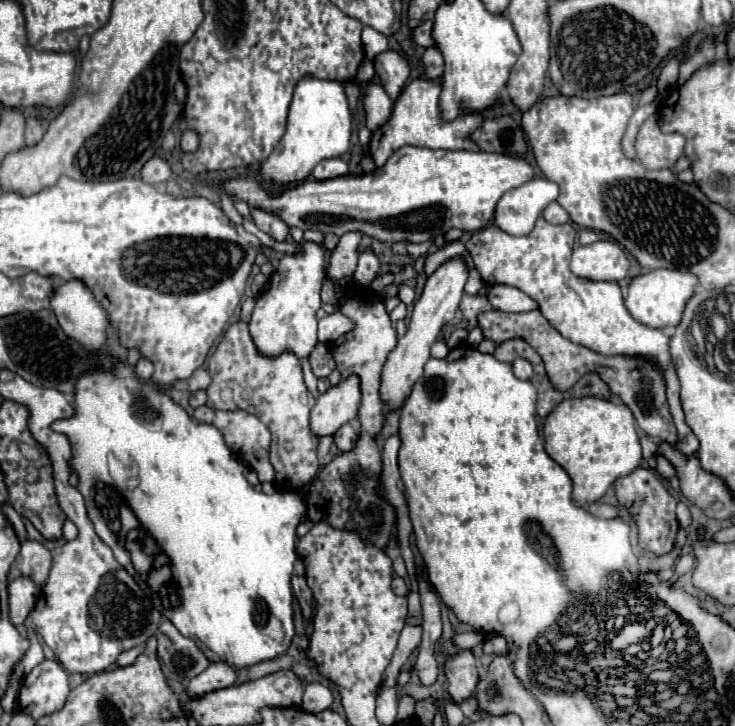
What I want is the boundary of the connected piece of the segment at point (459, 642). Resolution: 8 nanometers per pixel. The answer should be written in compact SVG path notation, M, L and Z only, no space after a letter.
M466 632L455 634L452 639L454 645L459 649L471 649L484 641L484 636L480 632Z

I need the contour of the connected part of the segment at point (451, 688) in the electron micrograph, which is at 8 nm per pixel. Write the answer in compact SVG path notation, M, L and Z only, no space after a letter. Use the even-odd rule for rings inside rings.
M470 650L446 660L446 678L448 692L454 698L454 702L464 702L474 694L478 684L478 670Z

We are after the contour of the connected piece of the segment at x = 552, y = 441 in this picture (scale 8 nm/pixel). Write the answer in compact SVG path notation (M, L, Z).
M592 396L568 398L548 414L544 422L544 448L572 478L572 500L576 506L598 502L618 478L630 474L642 462L642 448L628 406Z

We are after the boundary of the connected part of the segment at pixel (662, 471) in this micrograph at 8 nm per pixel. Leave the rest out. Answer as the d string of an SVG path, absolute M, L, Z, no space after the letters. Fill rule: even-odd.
M658 456L658 458L656 458L656 462L658 462L658 464L656 464L656 472L658 472L662 478L668 478L668 480L670 480L670 478L674 478L674 476L676 476L674 466L672 466L664 456Z

